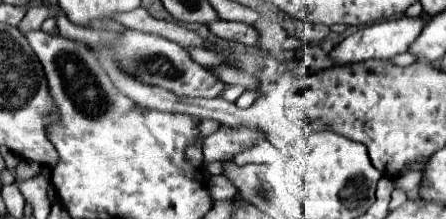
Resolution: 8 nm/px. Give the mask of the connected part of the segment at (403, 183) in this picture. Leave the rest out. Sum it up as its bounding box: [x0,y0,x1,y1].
[395,171,423,191]

